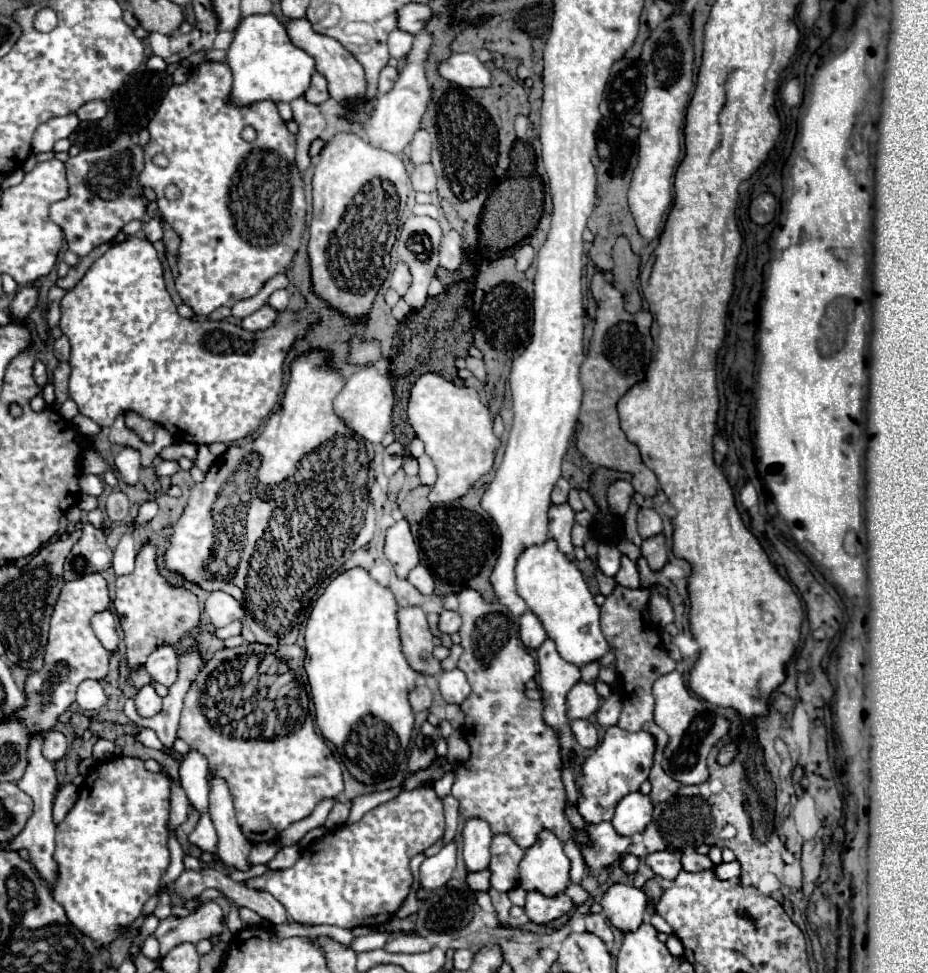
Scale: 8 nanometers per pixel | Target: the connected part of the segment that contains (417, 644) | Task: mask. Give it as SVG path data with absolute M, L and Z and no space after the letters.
M399 608L399 630L403 654L415 672L437 676L443 672L441 662L433 656L433 634L421 608Z

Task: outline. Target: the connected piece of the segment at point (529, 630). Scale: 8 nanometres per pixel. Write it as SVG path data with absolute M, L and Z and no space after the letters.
M527 610L521 618L519 618L519 634L521 640L527 648L539 648L543 644L543 640L547 638L547 632L543 630L543 624L539 622L539 618L535 618L535 614L531 614L531 610Z

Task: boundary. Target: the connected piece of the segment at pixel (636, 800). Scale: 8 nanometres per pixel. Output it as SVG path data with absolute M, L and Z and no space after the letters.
M631 792L617 804L613 826L619 834L633 836L647 828L647 824L651 822L651 814L653 814L653 804L649 796L645 796L643 792Z

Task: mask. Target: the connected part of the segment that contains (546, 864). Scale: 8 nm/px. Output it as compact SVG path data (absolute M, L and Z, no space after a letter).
M541 830L537 842L527 848L523 862L519 864L519 876L519 882L525 890L539 890L545 896L555 896L563 892L569 884L569 858L563 852L563 842L559 842L559 838L555 838L555 834L551 834L549 830Z

